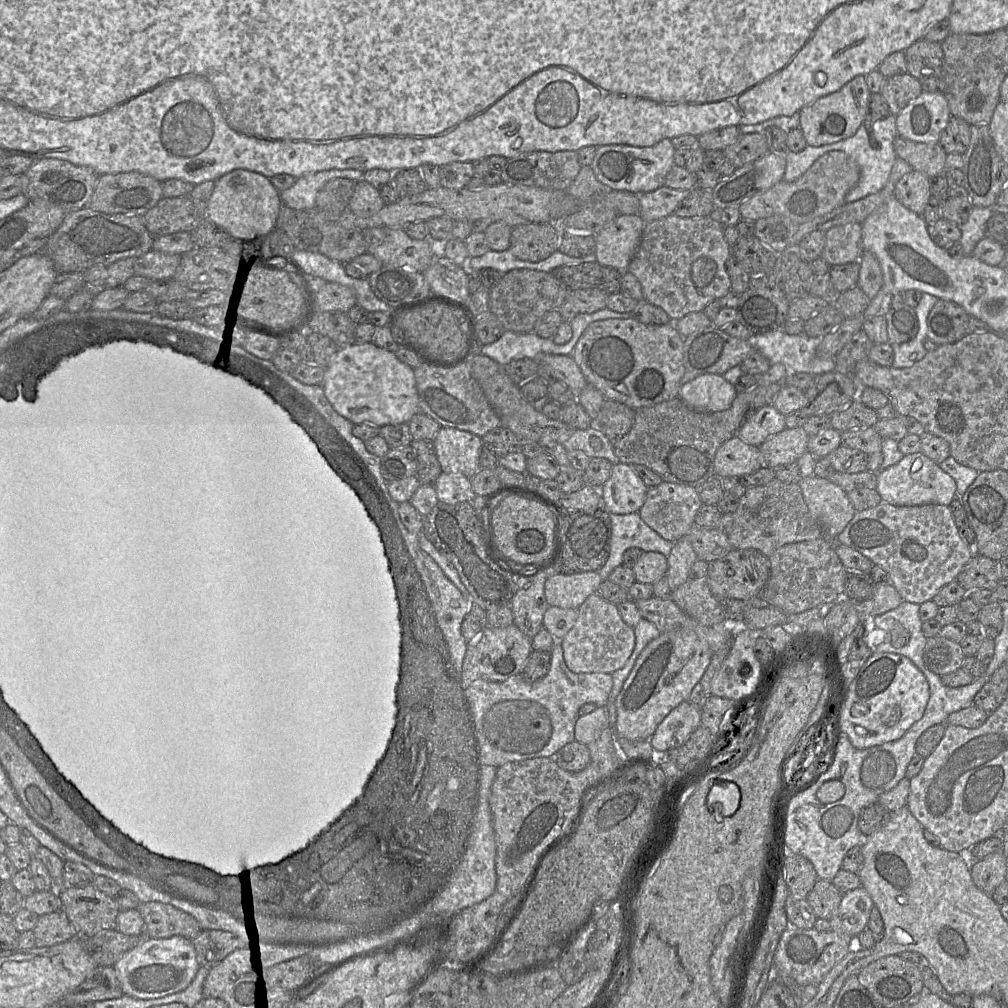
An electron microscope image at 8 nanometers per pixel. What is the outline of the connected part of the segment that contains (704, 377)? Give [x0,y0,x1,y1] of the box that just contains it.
[679,374,738,412]

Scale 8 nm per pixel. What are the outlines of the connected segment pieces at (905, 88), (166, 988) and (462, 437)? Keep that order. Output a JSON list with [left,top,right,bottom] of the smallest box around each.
[[880,73,923,116],[113,936,200,999],[432,427,483,478]]

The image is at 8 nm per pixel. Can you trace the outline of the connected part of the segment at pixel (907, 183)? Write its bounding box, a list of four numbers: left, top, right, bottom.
[894,170,932,215]

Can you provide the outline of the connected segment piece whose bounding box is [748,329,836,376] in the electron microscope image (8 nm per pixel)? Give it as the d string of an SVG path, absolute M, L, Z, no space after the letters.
M777 329L764 334L751 335L748 341L750 344L764 356L771 364L780 363L785 366L788 373L808 373L817 376L836 369L834 358L819 358L817 347L822 338L809 337L805 334L789 335L783 329Z

